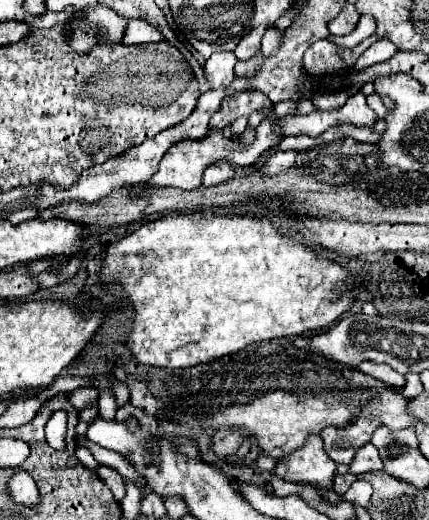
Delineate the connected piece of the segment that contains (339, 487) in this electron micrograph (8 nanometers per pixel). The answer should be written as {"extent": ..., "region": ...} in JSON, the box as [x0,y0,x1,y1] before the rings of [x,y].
{"extent":[334,473,356,495],"region":[[[348,473],[348,475],[336,475],[334,477],[334,491],[338,495],[342,495],[342,493],[346,493],[350,489],[350,483],[354,483],[354,481],[356,481],[356,475],[352,475],[352,473]]]}

